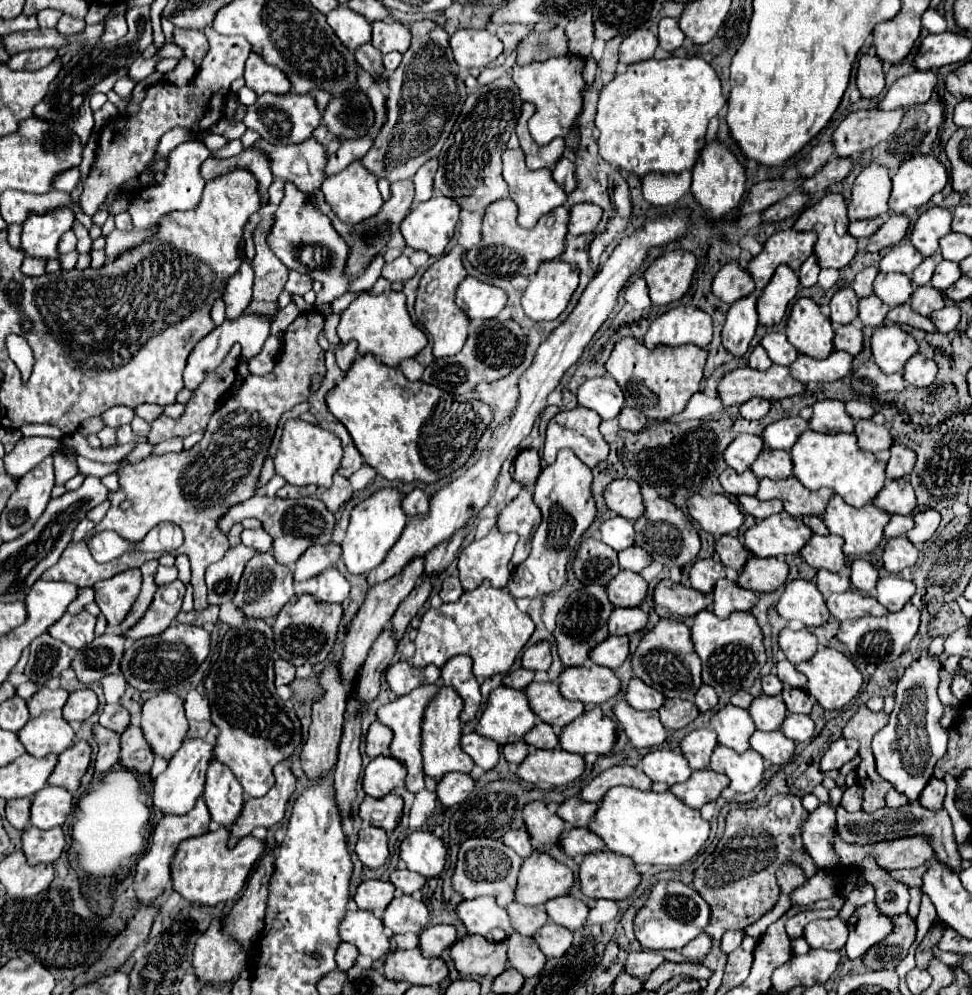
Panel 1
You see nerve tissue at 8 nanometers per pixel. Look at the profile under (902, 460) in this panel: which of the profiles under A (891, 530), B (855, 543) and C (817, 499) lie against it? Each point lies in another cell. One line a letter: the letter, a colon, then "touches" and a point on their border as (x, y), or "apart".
A: apart
B: apart
C: apart

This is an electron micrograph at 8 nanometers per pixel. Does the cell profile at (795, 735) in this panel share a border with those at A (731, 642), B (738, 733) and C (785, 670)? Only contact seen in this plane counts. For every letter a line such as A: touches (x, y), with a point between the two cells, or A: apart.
A: apart
B: apart
C: apart

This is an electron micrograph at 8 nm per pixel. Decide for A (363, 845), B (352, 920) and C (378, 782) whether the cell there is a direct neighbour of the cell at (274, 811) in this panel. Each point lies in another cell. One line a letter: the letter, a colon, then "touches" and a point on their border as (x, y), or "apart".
A: apart
B: apart
C: apart

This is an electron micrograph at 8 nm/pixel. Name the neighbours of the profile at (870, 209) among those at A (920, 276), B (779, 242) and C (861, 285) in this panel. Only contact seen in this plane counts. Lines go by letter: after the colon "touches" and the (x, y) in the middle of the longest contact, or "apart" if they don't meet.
A: apart
B: apart
C: apart

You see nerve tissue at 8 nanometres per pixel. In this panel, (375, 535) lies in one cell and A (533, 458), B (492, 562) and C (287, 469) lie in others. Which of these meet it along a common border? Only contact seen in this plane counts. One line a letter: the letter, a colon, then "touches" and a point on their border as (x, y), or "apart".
A: apart
B: apart
C: apart

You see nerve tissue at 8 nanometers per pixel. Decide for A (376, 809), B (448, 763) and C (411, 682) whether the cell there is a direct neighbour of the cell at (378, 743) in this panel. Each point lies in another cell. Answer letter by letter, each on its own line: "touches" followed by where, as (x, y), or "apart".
A: apart
B: apart
C: apart

